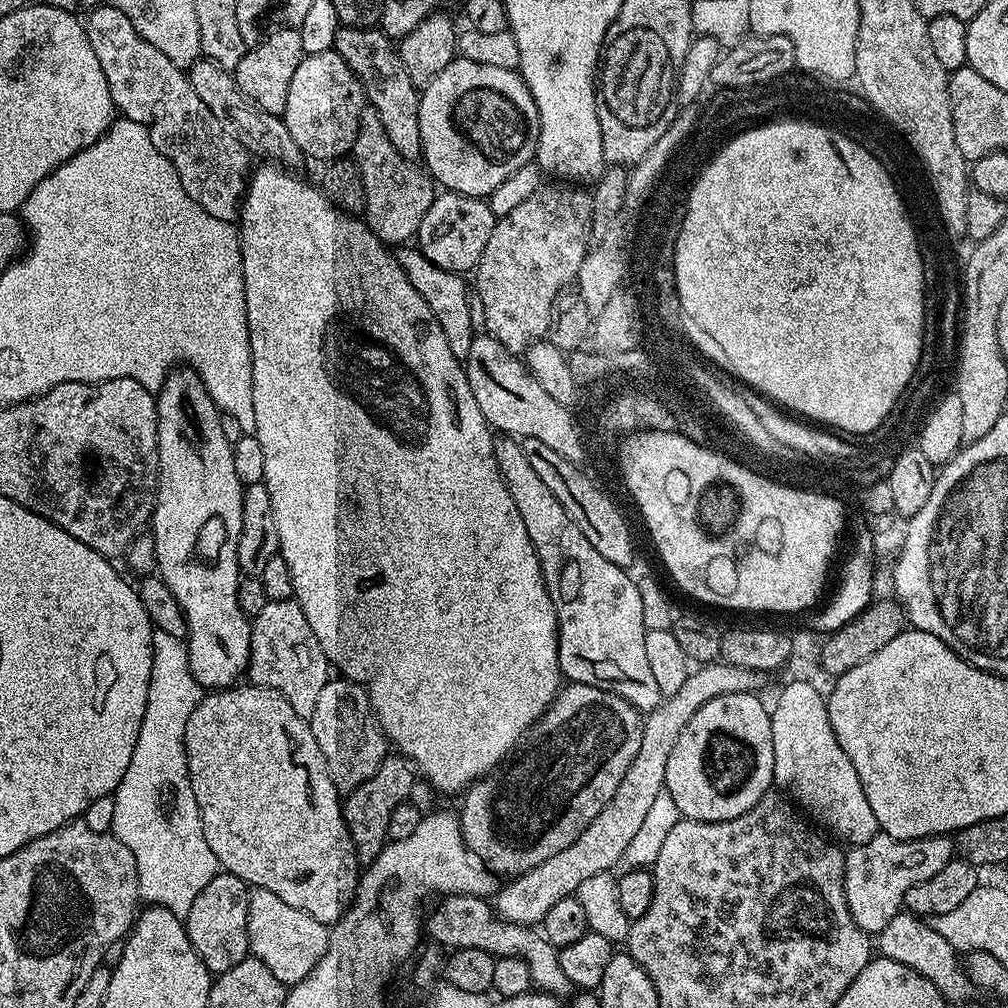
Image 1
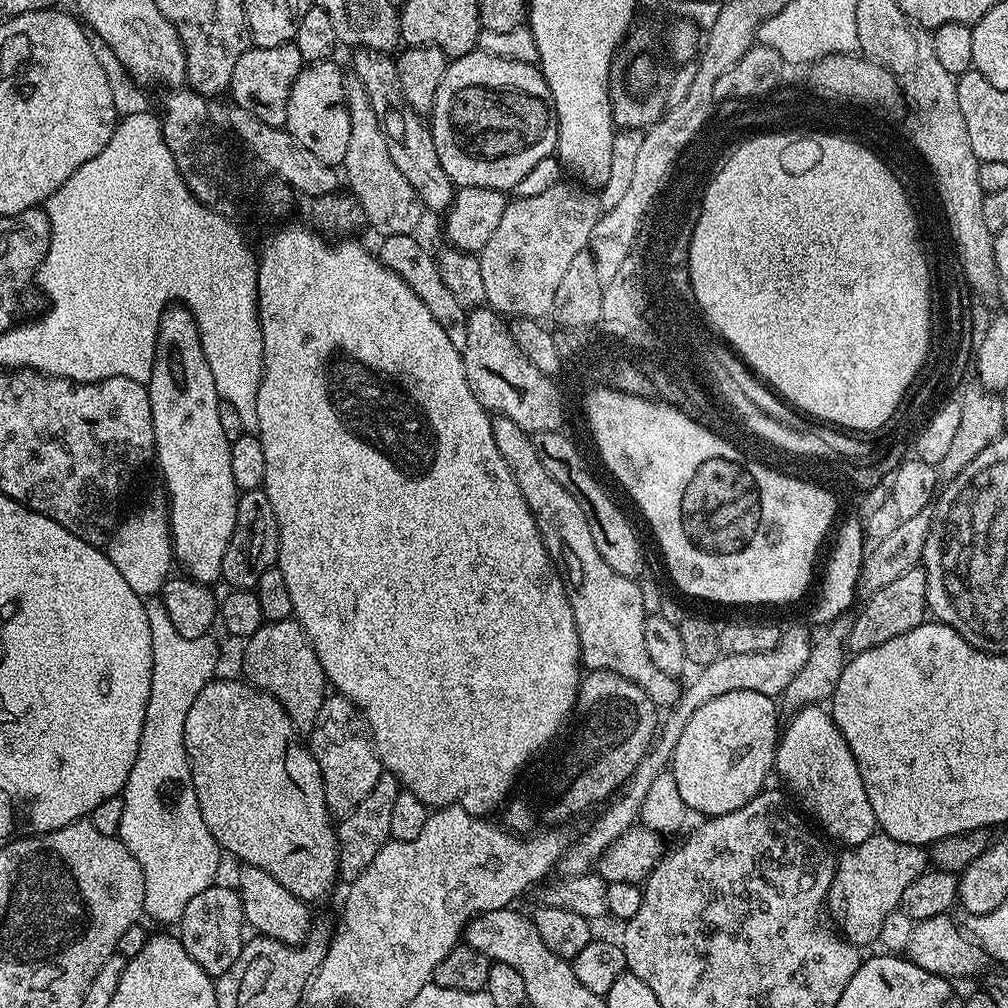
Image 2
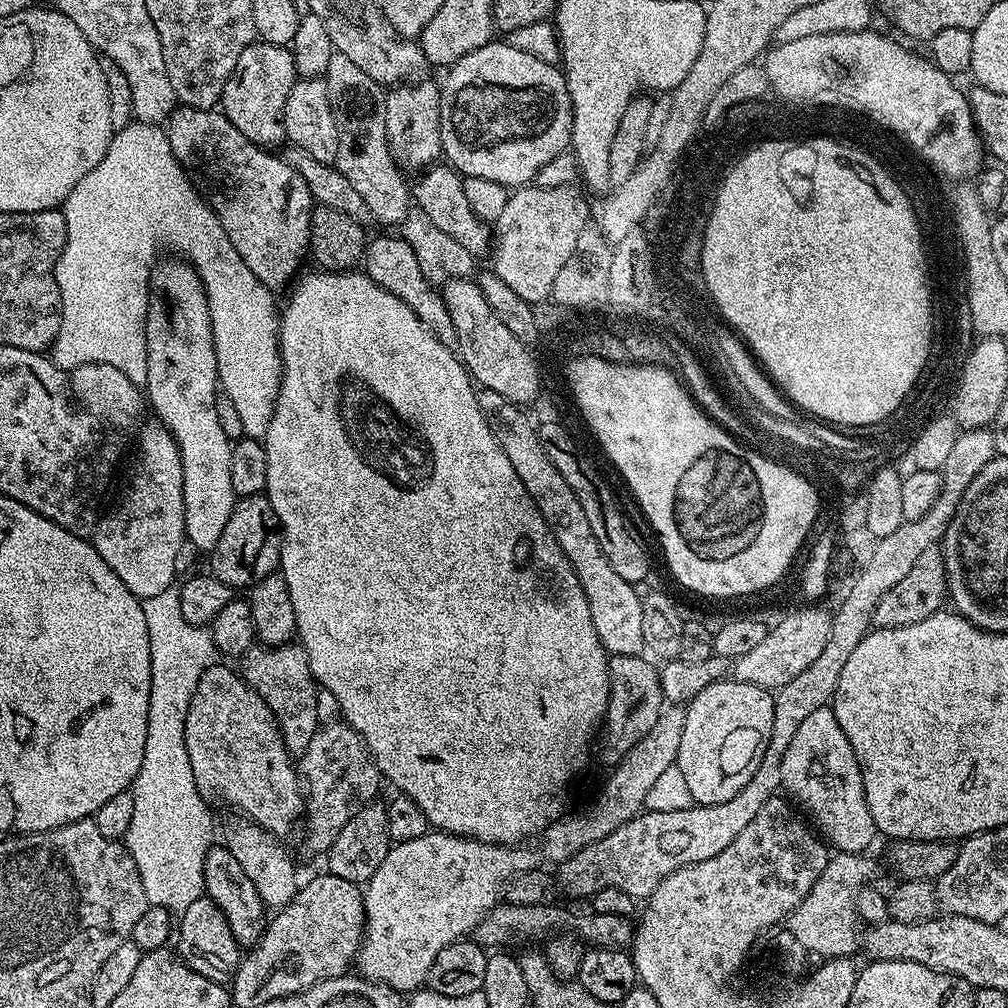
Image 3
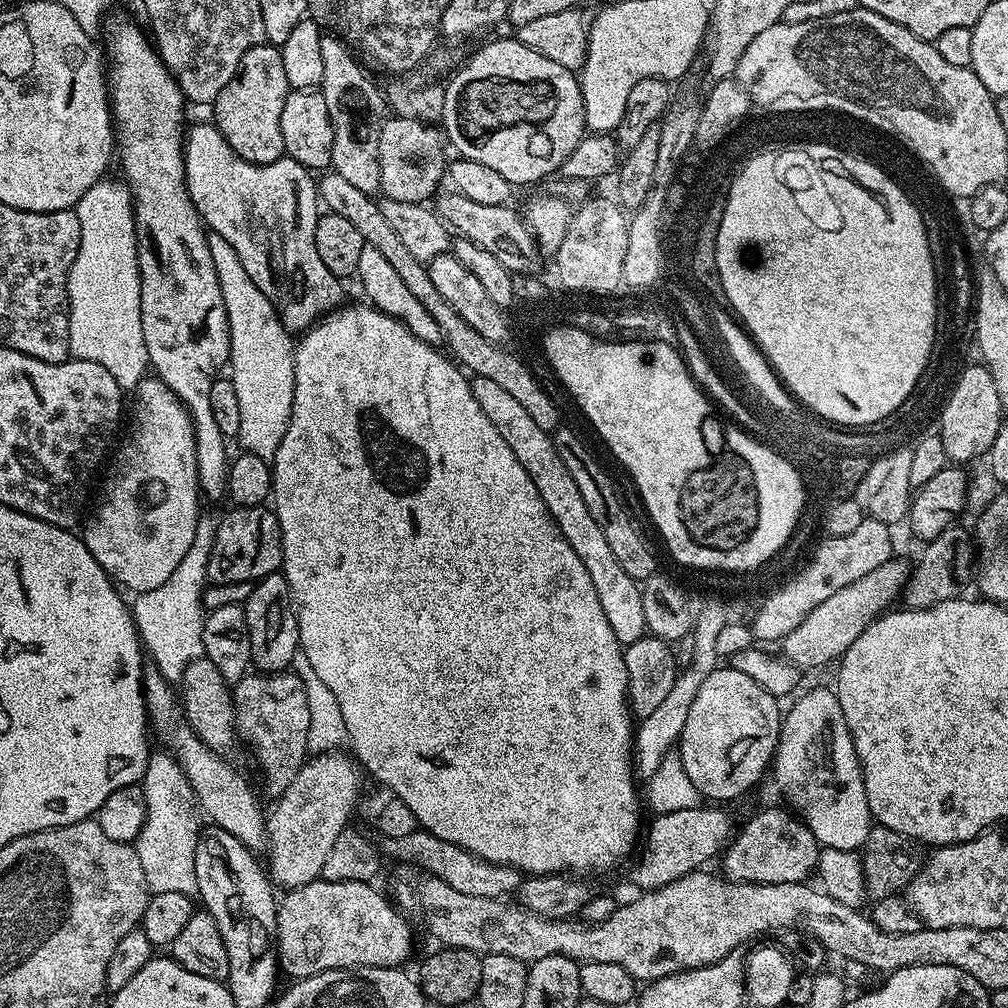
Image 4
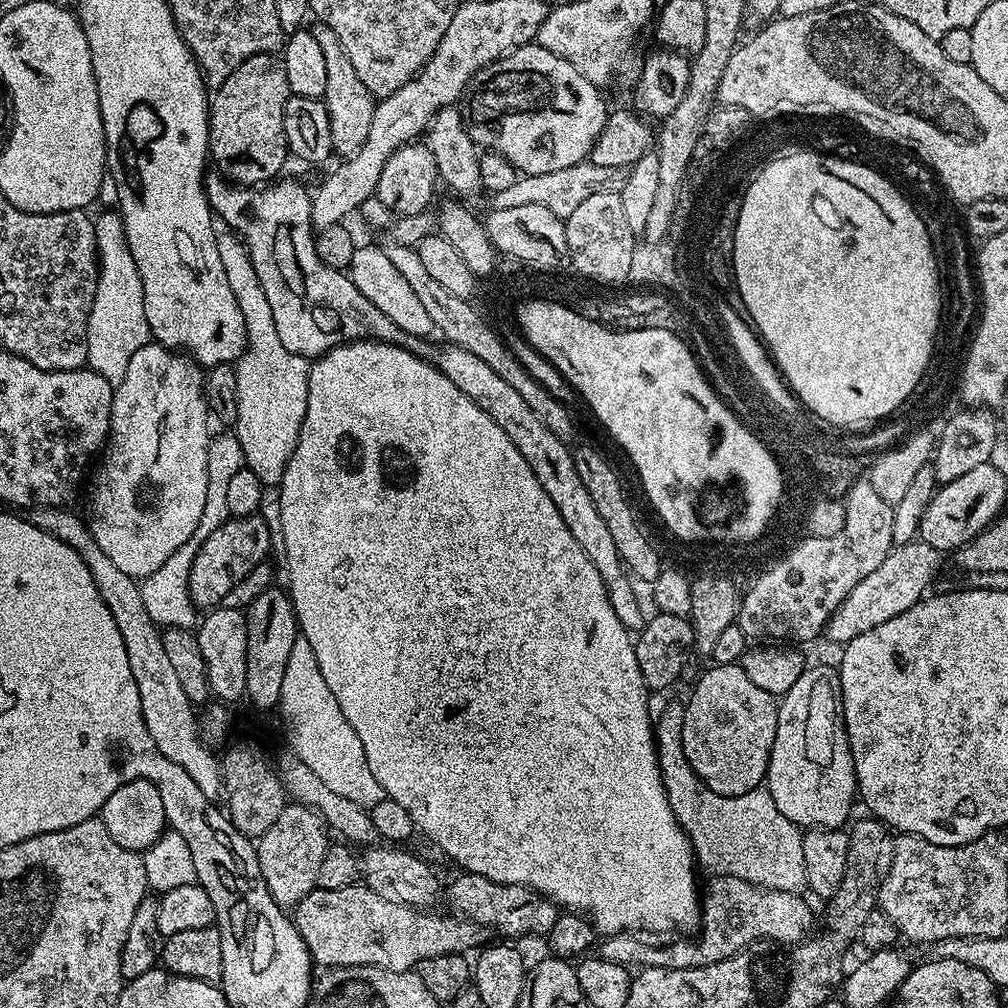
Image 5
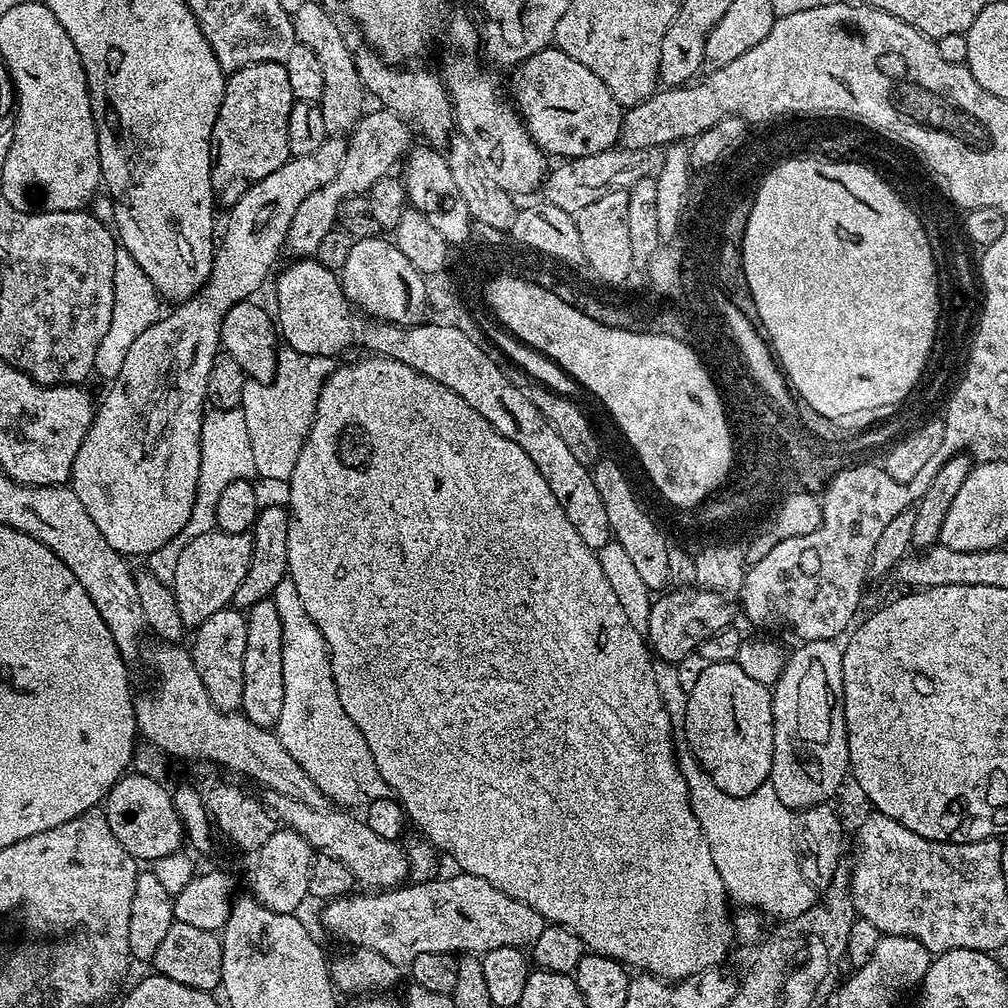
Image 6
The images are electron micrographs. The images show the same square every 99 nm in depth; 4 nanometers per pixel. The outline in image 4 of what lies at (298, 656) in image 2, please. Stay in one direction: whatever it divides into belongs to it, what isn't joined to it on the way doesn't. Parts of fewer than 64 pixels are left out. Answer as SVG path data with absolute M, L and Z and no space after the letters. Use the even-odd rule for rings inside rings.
M292 670L249 674L235 681L232 701L237 704L236 730L239 739L252 747L260 763L260 772L264 775L265 790L272 798L278 798L310 756L310 706L306 702L306 686Z

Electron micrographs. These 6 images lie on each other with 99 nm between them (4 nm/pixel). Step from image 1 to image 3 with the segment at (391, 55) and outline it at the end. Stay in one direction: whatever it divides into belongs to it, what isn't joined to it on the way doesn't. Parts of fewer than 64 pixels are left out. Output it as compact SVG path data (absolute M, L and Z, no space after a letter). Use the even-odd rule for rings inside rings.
M437 162L433 164L431 168L421 171L418 179L420 179L420 181L414 184L415 207L426 214L426 216L430 218L430 221L434 222L435 226L438 226L438 229L442 230L443 233L450 234L459 245L464 246L472 256L475 258L481 258L481 256L487 257L494 244L494 232L485 221L481 220L480 215L470 206L470 202L464 193L464 181L460 173L447 163Z

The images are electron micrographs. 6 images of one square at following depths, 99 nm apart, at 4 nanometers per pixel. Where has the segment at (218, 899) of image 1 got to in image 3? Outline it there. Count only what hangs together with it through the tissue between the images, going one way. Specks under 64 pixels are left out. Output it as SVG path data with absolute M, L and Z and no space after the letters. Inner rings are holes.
M207 894L200 896L186 910L179 913L180 929L174 932L175 951L190 970L202 974L202 978L210 978L215 984L227 985L240 968L242 946L234 938L230 930L230 922L226 922L226 914Z

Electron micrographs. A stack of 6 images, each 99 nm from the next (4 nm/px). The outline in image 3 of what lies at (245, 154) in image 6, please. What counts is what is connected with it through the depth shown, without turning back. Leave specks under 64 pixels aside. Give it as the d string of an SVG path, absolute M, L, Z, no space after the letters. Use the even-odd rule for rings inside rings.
M257 39L250 46L246 46L246 50L242 50L242 58L238 58L238 66L234 66L234 74L226 82L224 92L220 96L219 107L250 143L265 150L275 149L275 144L283 145L286 140L286 98L290 98L290 90L296 85L297 79L291 47L268 44Z

